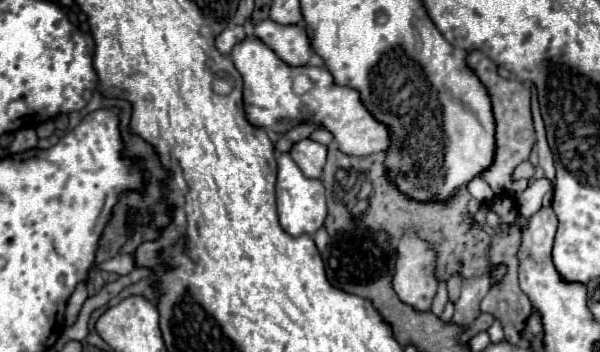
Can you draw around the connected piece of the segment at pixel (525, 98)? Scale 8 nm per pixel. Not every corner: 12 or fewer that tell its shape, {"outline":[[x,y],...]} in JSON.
{"outline":[[470,51],[496,121],[494,163],[478,175],[496,195],[528,159],[534,137],[530,91],[502,79],[498,65]]}

